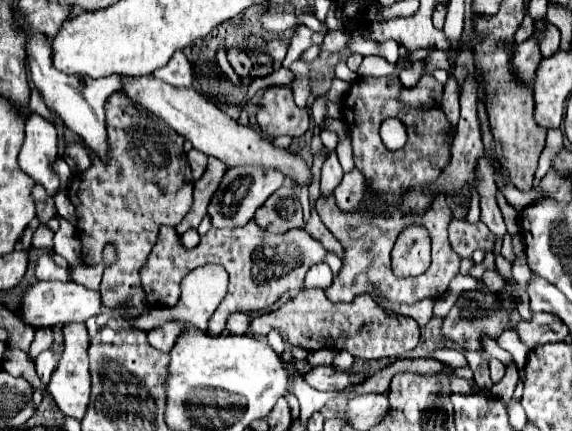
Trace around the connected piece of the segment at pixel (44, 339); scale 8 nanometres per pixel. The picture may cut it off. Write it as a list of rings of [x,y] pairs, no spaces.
[[[40,327],[40,329],[36,331],[34,341],[32,341],[32,347],[30,347],[30,355],[28,355],[28,359],[30,359],[30,361],[36,361],[38,353],[44,351],[44,349],[50,349],[52,343],[54,343],[54,331],[52,331],[52,327]]]

